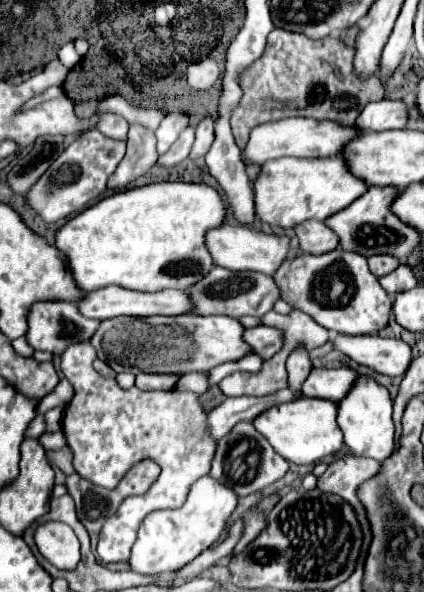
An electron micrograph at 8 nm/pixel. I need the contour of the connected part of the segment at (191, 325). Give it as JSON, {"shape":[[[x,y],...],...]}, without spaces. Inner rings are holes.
{"shape":[[[176,315],[176,317],[114,317],[100,323],[90,343],[98,359],[116,371],[190,373],[210,371],[224,361],[236,361],[252,349],[242,339],[244,327],[226,315]]]}

